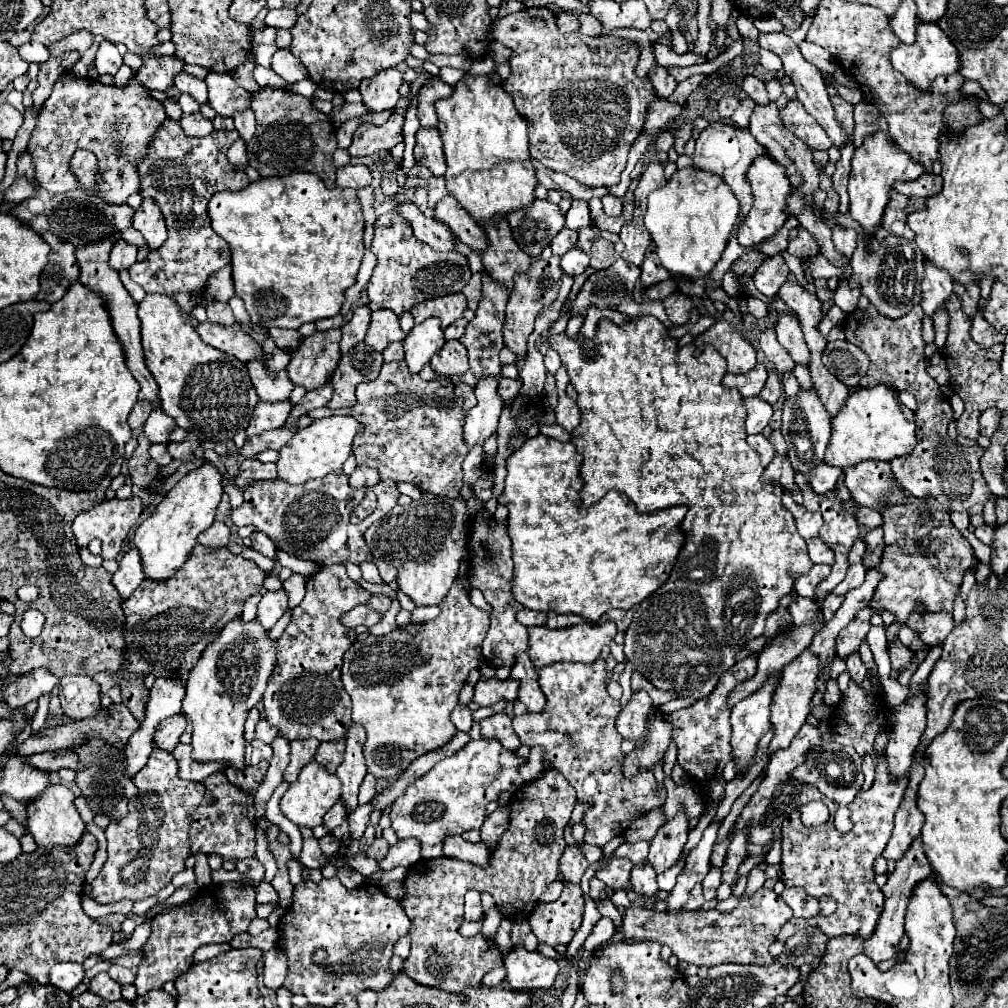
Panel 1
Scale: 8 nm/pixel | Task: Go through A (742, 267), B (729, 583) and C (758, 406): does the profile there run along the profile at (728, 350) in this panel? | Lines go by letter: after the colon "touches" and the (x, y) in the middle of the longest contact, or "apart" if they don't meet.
A: apart
B: touches (715, 349)
C: apart

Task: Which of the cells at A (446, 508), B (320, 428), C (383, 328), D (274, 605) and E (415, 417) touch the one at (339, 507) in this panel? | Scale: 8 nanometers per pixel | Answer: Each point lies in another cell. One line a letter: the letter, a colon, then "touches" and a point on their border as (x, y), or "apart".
A: touches (368, 527)
B: touches (307, 480)
C: apart
D: apart
E: touches (388, 480)

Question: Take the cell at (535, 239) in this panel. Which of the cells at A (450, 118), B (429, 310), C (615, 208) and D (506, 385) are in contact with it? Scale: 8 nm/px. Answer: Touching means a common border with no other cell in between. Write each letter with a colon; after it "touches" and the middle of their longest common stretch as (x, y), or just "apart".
A: touches (520, 207)
B: apart
C: apart
D: apart

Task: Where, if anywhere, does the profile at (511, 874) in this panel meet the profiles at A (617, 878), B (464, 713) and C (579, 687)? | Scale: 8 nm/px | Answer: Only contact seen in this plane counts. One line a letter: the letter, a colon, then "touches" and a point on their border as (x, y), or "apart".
A: apart
B: apart
C: touches (567, 781)

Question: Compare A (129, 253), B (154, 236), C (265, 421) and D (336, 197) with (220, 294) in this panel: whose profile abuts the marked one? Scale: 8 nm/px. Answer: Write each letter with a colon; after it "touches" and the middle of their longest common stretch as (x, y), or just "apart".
A: apart
B: apart
C: apart
D: touches (231, 279)

